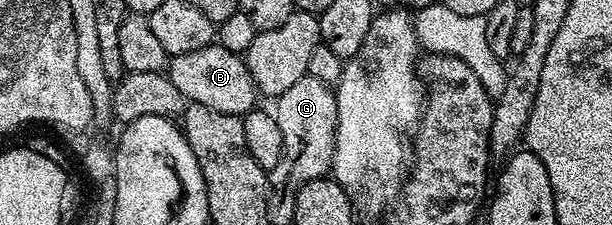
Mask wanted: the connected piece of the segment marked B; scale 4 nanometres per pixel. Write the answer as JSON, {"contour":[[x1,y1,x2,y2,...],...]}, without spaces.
{"contour":[[220,45,172,56,167,64,167,74,175,89,179,89,189,103,207,105,207,109,242,117,258,106,259,92,244,58]]}

